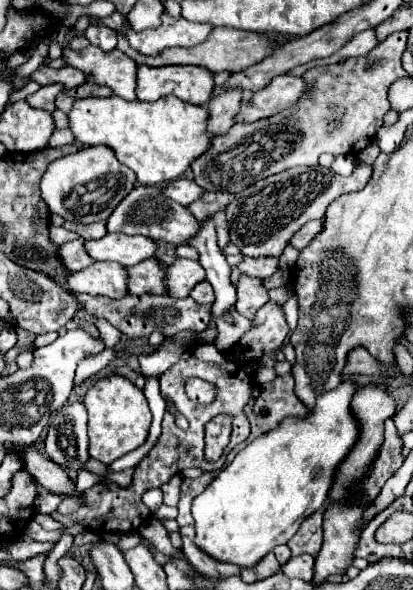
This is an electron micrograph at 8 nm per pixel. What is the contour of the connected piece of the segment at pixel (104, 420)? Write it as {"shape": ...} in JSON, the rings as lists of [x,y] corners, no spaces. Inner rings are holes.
{"shape":[[[108,376],[108,378],[98,380],[86,392],[84,404],[88,408],[88,436],[90,436],[92,458],[104,464],[112,464],[120,456],[144,444],[150,430],[150,422],[152,422],[152,412],[148,408],[144,392],[138,390],[128,378]]]}

